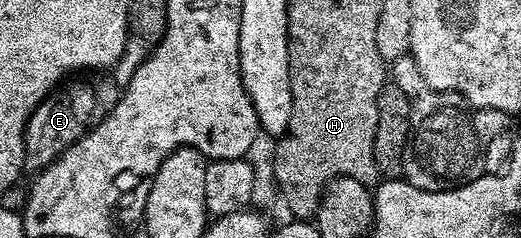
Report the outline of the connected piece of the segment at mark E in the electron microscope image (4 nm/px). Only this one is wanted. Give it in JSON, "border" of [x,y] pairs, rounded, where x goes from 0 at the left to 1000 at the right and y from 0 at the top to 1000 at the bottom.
{"border":[[[211,315],[175,324],[180,324],[175,340],[136,336],[127,349],[136,357],[121,353],[84,412],[69,466],[61,466],[46,567],[46,710],[52,731],[71,735],[92,706],[117,643],[138,618],[138,601],[152,592],[171,542],[184,538],[211,479],[215,450],[223,450],[230,403],[228,345]]]}

